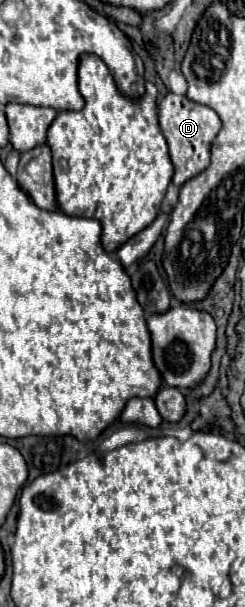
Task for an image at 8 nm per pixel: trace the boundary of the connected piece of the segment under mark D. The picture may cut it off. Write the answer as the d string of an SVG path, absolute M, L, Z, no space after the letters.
M168 93L160 101L158 117L160 117L160 127L168 141L170 157L174 163L172 183L180 187L182 183L196 177L200 171L204 171L210 165L210 147L212 147L212 141L218 135L222 123L220 123L220 117L210 107L192 103L184 95L176 95L176 93Z

